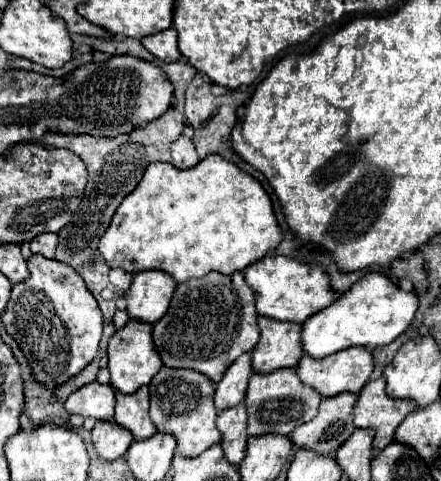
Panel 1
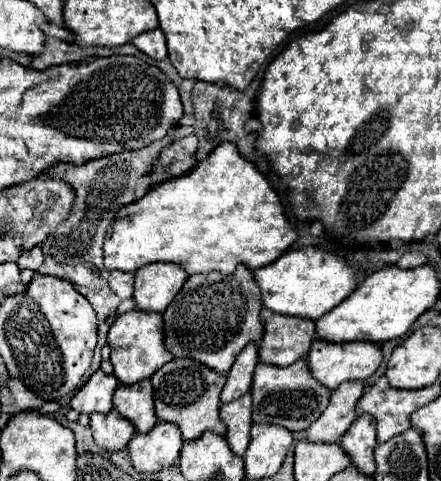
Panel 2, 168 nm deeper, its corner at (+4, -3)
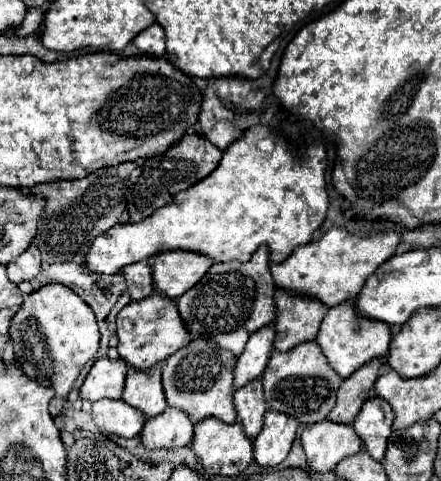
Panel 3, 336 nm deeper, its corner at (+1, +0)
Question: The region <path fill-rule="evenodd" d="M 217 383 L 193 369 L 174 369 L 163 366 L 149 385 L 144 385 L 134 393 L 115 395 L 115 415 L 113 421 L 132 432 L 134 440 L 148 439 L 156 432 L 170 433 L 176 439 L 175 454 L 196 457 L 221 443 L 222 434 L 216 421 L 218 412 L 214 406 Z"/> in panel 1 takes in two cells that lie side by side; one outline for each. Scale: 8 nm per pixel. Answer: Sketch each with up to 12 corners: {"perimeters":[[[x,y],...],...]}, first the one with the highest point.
{"perimeters":[[[163,366],[149,417],[196,457],[221,443],[217,383]],[[149,385],[117,392],[113,421],[134,440],[153,437]]]}

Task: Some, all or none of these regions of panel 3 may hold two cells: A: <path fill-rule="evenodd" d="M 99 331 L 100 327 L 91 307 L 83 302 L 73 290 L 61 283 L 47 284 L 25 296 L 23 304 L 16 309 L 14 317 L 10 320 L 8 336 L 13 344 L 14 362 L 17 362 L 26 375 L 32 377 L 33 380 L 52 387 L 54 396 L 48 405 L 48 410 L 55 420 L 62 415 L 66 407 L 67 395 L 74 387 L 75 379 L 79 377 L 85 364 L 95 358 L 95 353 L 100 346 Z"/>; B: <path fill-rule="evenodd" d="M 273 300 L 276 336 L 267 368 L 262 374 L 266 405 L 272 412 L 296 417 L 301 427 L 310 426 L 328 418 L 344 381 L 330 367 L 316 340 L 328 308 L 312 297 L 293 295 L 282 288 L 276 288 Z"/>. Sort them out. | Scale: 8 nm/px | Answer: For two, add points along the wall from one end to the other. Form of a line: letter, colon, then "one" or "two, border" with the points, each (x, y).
A: one
B: two, border (315, 340), (299, 343), (288, 351), (278, 351), (273, 348)

